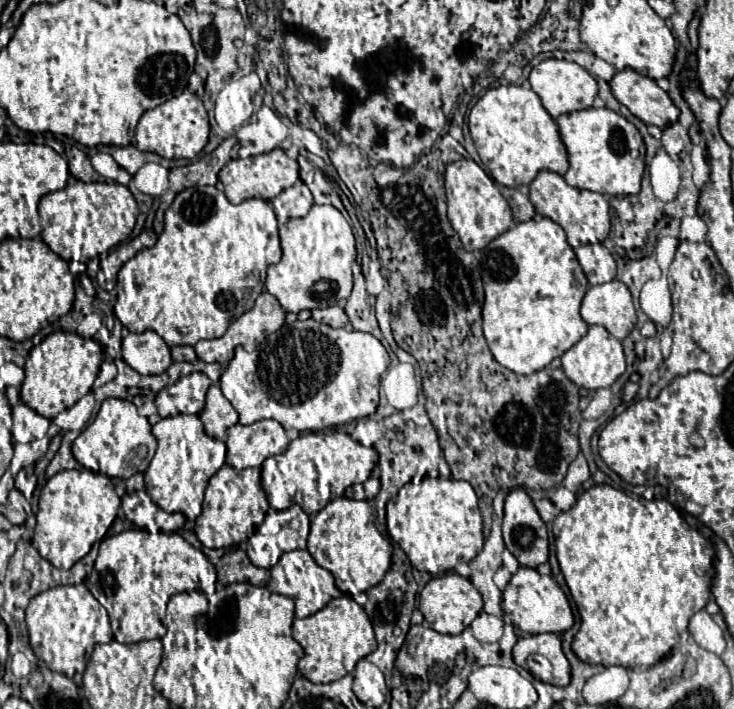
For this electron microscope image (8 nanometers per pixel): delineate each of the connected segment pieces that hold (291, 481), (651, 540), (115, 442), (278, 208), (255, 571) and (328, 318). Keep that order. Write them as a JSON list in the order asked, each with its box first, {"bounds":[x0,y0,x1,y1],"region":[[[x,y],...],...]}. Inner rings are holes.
[{"bounds":[261,420,379,516],"region":[[[357,420],[317,433],[305,432],[292,441],[283,454],[267,458],[261,466],[261,484],[267,492],[271,508],[285,510],[295,502],[295,504],[301,504],[301,508],[305,508],[309,516],[313,516],[321,508],[325,508],[329,500],[339,498],[345,492],[345,488],[353,484],[363,484],[371,476],[371,470],[375,468],[375,464],[379,462],[379,452],[375,448],[367,448],[367,444],[355,442],[351,434],[355,432],[356,426]],[[301,464],[311,464],[311,472],[301,470]],[[293,466],[295,466],[295,472],[293,472]],[[305,474],[311,474],[313,478],[307,480]]]},{"bounds":[553,484,715,666],"region":[[[597,484],[597,486],[589,488],[589,490],[585,490],[577,498],[577,502],[575,502],[575,506],[571,510],[561,512],[555,518],[555,522],[553,522],[553,534],[555,534],[555,554],[557,554],[557,560],[559,566],[561,566],[561,572],[565,576],[565,582],[569,586],[569,592],[571,592],[571,596],[573,596],[577,608],[579,608],[579,614],[581,614],[581,628],[575,634],[571,648],[587,664],[601,664],[601,660],[649,660],[651,664],[645,664],[645,666],[653,666],[655,662],[659,662],[661,658],[665,658],[669,654],[669,650],[677,644],[679,634],[683,630],[687,630],[689,618],[695,612],[699,612],[701,608],[705,608],[705,604],[709,600],[711,580],[715,576],[715,568],[713,568],[715,550],[713,550],[711,542],[707,542],[701,534],[697,534],[697,530],[695,530],[695,544],[693,544],[693,530],[691,530],[691,526],[663,498],[645,500],[641,496],[629,496],[623,490],[611,488],[609,484]]]},{"bounds":[73,398,157,480],"region":[[[107,398],[101,404],[95,420],[73,442],[73,456],[81,466],[109,478],[123,480],[131,478],[137,472],[145,472],[155,456],[155,450],[157,440],[151,432],[151,424],[147,422],[147,418],[137,412],[135,404],[119,398]]]},{"bounds":[271,180,313,224],"region":[[[297,180],[297,184],[293,184],[285,192],[281,192],[277,198],[273,198],[271,204],[277,214],[277,222],[285,224],[291,218],[305,216],[309,212],[309,208],[313,206],[313,196],[311,196],[309,188],[305,188],[305,184],[301,180]]]},{"bounds":[217,550,269,586],"region":[[[235,550],[235,552],[227,552],[219,562],[217,562],[217,578],[223,582],[223,584],[229,584],[229,582],[251,582],[253,586],[263,586],[267,584],[267,578],[269,578],[269,570],[263,570],[263,568],[257,568],[253,566],[245,552],[241,550]]]},{"bounds":[313,306,349,328],"region":[[[339,306],[323,308],[323,310],[313,310],[313,320],[321,322],[321,324],[327,324],[331,328],[343,328],[349,322],[347,314]]]}]

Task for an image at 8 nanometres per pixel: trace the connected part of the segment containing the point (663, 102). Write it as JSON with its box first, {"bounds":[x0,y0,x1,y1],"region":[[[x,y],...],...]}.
{"bounds":[609,70,679,128],"region":[[[635,70],[617,72],[609,86],[615,98],[645,124],[667,128],[679,120],[679,108],[671,102],[669,94],[661,90],[655,80],[649,80]]]}

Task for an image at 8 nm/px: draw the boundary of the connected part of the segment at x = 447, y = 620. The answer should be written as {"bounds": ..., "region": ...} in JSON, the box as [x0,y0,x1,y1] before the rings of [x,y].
{"bounds":[419,574,483,634],"region":[[[445,574],[441,578],[431,578],[419,594],[419,610],[425,622],[439,634],[461,634],[483,610],[483,598],[471,580],[459,574]]]}

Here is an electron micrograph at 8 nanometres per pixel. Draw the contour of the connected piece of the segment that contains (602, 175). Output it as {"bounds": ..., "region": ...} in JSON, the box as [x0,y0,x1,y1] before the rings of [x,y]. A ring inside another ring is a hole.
{"bounds":[557,108,645,196],"region":[[[587,108],[559,116],[557,126],[569,154],[569,170],[565,174],[569,186],[611,196],[629,196],[641,190],[645,144],[631,122],[609,108]]]}

